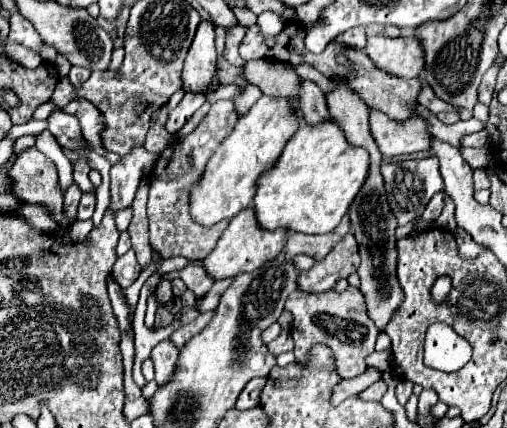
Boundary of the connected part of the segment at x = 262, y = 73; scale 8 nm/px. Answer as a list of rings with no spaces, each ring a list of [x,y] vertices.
[[[263,59],[249,61],[245,65],[245,79],[261,87],[267,95],[279,95],[279,97],[291,97],[299,99],[297,93],[297,73],[289,65],[269,65]]]

